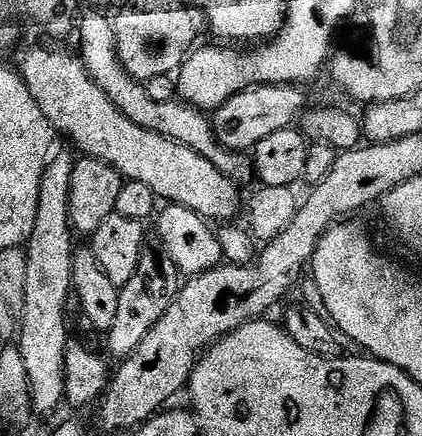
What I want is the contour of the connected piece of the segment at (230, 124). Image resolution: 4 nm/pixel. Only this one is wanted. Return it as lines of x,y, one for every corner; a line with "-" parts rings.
255,85
228,99
218,109
213,110
214,134
225,149
233,153
252,151
260,139
268,139
272,131
289,129
301,118
308,102
301,88
293,85

